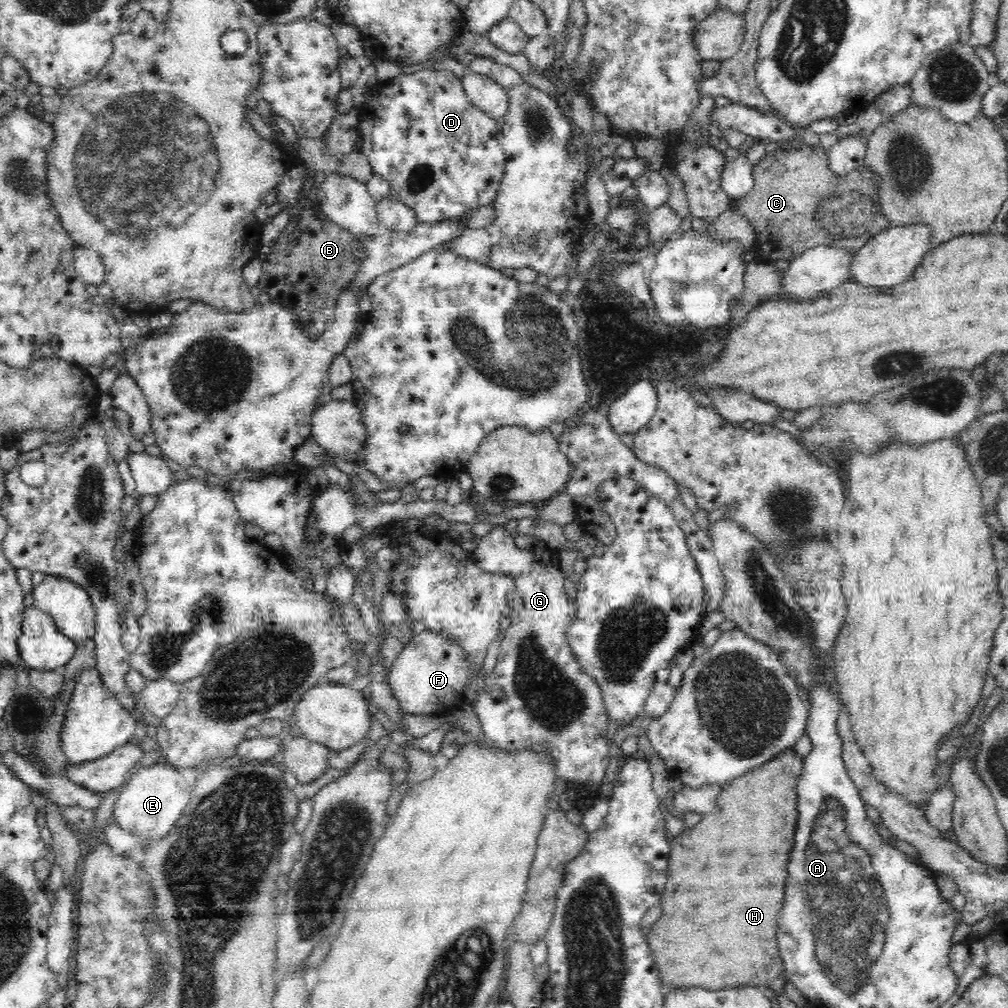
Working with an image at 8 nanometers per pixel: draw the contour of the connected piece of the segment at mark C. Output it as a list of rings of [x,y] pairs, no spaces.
[[[800,127],[795,142],[787,145],[776,143],[774,151],[765,157],[753,168],[753,189],[741,199],[736,199],[729,206],[734,213],[744,217],[754,227],[753,251],[756,261],[775,263],[776,260],[788,262],[800,256],[815,245],[830,245],[831,247],[851,248],[860,250],[871,238],[880,231],[888,230],[891,226],[888,217],[880,210],[879,195],[876,191],[876,175],[865,165],[844,174],[841,178],[828,168],[827,150],[818,141],[818,132],[812,128]]]

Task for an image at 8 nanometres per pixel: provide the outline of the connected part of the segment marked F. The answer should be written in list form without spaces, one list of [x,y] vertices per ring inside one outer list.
[[[418,629],[391,666],[389,685],[400,708],[408,714],[445,715],[462,700],[464,686],[474,677],[474,669],[462,647],[453,639]]]

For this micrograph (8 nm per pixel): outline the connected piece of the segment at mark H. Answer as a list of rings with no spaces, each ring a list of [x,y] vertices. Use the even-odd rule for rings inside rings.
[[[792,746],[778,757],[735,778],[720,790],[716,810],[704,816],[696,828],[671,842],[668,884],[662,894],[662,918],[648,936],[650,952],[660,968],[662,982],[706,990],[740,985],[769,987],[782,994],[778,1002],[791,1006],[783,995],[787,977],[777,946],[776,918],[784,902],[786,866],[800,816],[797,812],[797,782],[804,758]]]

